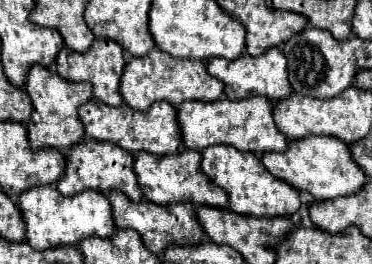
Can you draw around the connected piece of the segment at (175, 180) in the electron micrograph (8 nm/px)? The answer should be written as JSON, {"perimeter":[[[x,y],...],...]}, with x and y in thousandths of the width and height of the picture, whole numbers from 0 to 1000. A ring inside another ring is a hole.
{"perimeter":[[[495,568],[484,583],[452,583],[452,591],[414,591],[403,576],[371,576],[360,606],[360,659],[371,667],[371,697],[387,727],[387,750],[414,773],[457,773],[457,765],[511,765],[527,780],[581,780],[608,788],[613,750],[608,727],[543,652],[538,636],[538,576]]]}

